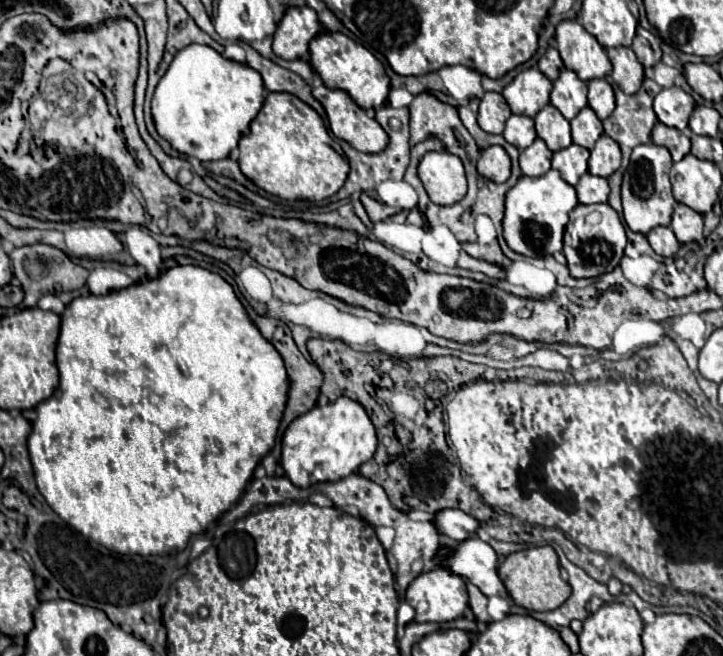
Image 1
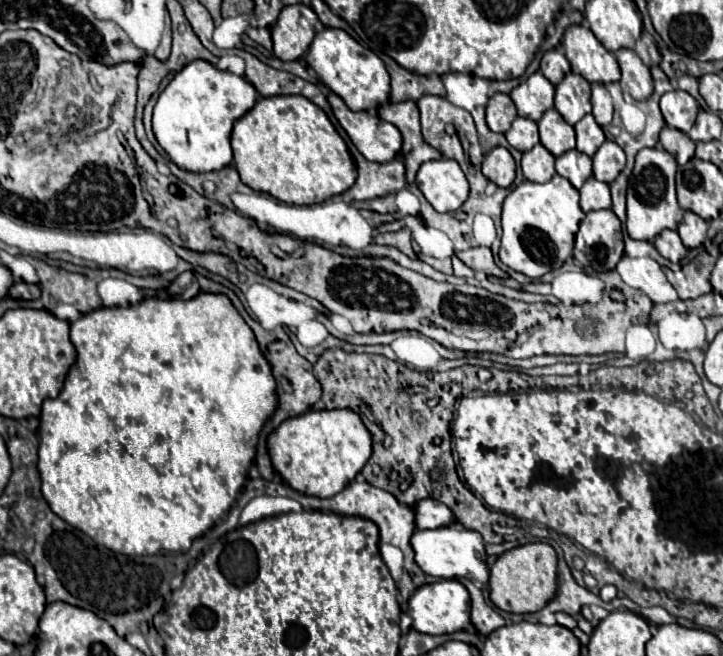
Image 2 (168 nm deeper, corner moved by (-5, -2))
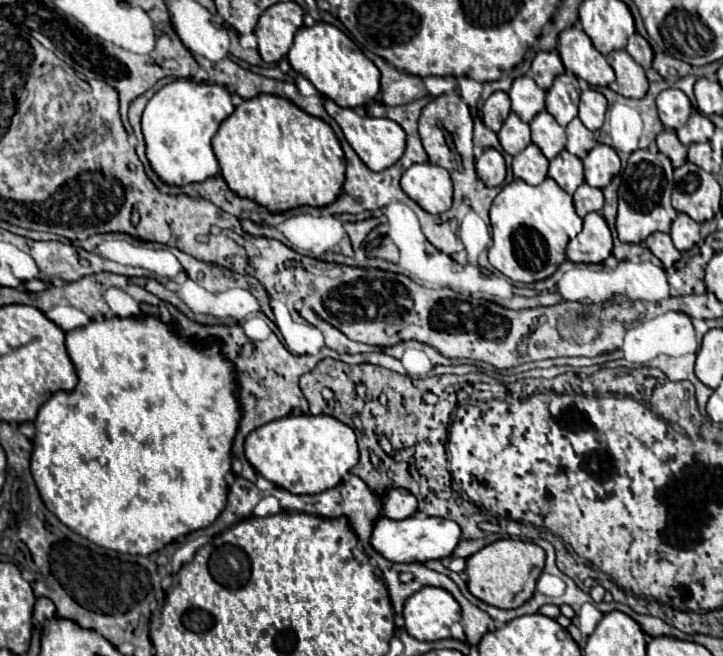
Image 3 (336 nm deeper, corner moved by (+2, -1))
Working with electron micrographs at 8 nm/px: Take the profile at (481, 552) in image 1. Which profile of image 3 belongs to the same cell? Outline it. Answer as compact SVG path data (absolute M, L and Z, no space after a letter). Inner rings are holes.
M412 515L400 521L392 521L388 517L380 517L372 527L372 547L394 563L424 563L430 559L450 557L460 541L460 527L444 517L422 517Z

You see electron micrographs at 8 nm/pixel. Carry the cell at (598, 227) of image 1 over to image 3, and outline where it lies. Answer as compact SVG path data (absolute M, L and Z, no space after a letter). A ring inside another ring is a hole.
M600 213L584 217L584 229L570 241L566 255L574 263L602 263L612 253L612 235Z

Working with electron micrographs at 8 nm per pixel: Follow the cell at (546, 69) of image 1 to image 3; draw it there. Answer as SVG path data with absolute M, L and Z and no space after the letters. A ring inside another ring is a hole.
M540 51L530 67L530 77L542 87L544 91L552 87L552 81L564 73L564 65L560 61L558 51Z

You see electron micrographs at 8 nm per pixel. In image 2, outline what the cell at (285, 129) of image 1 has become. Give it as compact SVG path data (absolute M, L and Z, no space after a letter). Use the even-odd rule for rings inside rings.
M303 96L261 98L253 110L249 110L243 118L235 122L231 134L231 146L233 146L235 168L241 180L249 188L257 192L267 192L273 198L287 204L305 204L305 206L321 204L331 196L337 196L347 188L351 188L357 178L357 170L347 150L347 144L343 142L343 138L327 118L327 114Z

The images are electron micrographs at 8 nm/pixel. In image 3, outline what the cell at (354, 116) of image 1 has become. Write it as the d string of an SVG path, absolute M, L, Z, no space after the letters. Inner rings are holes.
M326 99L324 107L326 107L328 115L340 125L344 137L348 139L348 143L352 145L352 149L358 153L358 157L364 161L364 165L368 169L384 171L384 169L392 167L402 157L402 153L406 149L406 133L396 121L376 119L376 117L360 117L352 109L344 109L344 107L336 105L332 99Z

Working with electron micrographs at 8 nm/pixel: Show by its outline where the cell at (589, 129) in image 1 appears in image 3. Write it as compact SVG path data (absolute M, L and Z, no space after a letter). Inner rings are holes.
M578 117L568 123L566 135L568 135L568 145L566 145L566 149L568 149L572 155L580 157L580 159L584 159L584 157L590 153L590 149L596 145L596 139L594 139L592 131L588 131Z

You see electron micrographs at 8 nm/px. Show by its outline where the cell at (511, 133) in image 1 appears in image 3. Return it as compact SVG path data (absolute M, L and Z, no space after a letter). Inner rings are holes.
M510 113L502 129L498 131L498 139L508 155L516 155L530 145L530 127L520 117Z

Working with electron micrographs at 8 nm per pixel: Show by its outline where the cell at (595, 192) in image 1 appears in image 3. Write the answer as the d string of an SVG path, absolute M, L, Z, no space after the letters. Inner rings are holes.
M582 183L576 193L574 193L574 209L578 213L578 217L584 217L592 211L600 213L604 207L604 195L600 189L590 187L588 183Z

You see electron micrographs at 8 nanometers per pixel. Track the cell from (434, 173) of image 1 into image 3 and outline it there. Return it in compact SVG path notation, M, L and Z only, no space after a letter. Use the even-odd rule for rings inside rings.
M422 163L412 165L404 171L404 177L400 179L400 187L404 193L416 201L424 211L438 215L452 207L452 181L446 169Z

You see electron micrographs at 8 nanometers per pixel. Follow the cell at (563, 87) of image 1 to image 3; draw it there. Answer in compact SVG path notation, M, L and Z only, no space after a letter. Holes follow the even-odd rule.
M566 73L556 77L554 85L546 91L546 111L554 115L554 119L562 127L566 127L578 115L578 101L580 101L578 81L576 77Z

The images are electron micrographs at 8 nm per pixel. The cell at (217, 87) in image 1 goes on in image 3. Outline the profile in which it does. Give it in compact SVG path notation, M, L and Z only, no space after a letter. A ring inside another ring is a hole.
M178 79L164 85L148 101L142 115L142 135L152 171L172 187L200 183L218 175L220 165L210 141L220 123L232 115L232 111L232 93L222 85L194 83L192 79Z

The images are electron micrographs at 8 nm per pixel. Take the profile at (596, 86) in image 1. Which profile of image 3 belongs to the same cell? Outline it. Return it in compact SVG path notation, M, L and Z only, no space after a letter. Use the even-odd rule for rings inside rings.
M586 89L582 91L582 97L580 97L580 111L578 111L578 117L580 121L590 129L590 131L596 131L602 127L604 123L604 113L606 113L606 99L600 91L596 89Z

